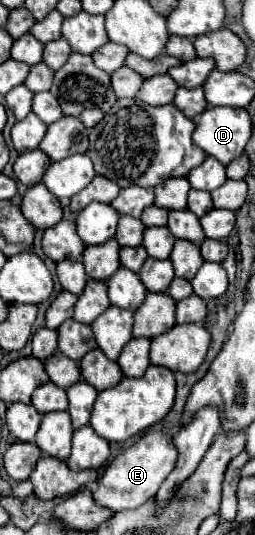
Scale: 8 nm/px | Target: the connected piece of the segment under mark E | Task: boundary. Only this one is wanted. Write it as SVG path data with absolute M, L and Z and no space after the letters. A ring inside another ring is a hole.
M149 431L137 443L133 443L129 449L125 449L121 455L117 455L111 461L105 475L99 479L99 485L93 491L93 497L99 505L109 507L111 511L137 509L155 497L161 483L175 469L177 459L179 455L177 455L177 447L173 445L173 439L165 433Z

